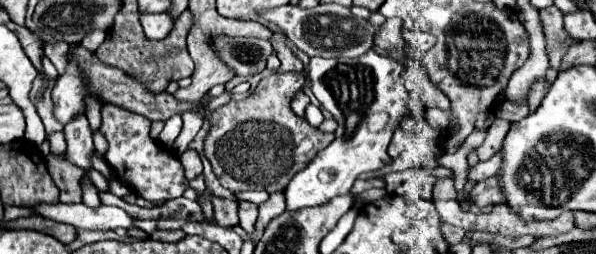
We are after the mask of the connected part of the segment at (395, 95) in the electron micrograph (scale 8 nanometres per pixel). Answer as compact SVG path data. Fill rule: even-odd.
M368 51L358 59L310 59L310 77L312 93L324 109L328 109L336 121L336 139L324 151L320 151L306 169L302 169L284 191L286 211L296 211L302 207L316 207L328 203L336 195L350 193L356 177L366 171L382 169L392 163L386 153L392 133L398 127L398 119L408 115L408 89L404 85L404 67L402 63L390 59L388 55L378 55ZM346 117L362 117L354 129L354 135L346 137Z

